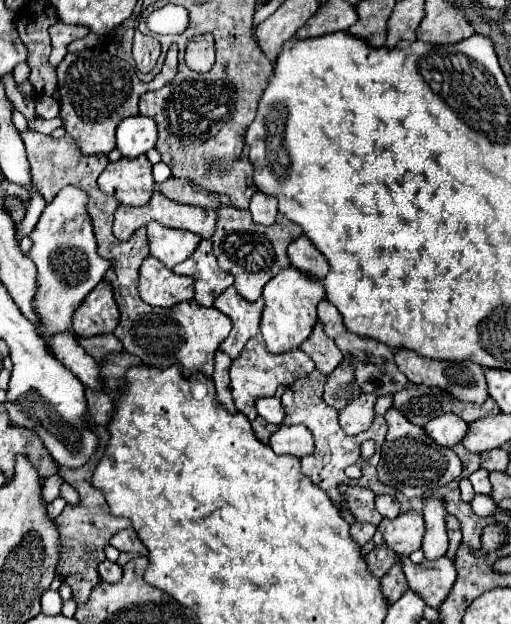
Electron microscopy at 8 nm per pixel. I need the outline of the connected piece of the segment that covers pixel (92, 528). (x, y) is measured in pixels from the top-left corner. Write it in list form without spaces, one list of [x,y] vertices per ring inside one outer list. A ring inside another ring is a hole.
[[[96,449],[94,457],[82,465],[80,469],[58,469],[60,471],[60,477],[72,485],[78,495],[80,495],[80,503],[78,505],[66,505],[64,511],[54,519],[54,525],[58,527],[58,533],[60,533],[60,561],[58,561],[58,575],[72,587],[74,591],[74,601],[76,603],[86,603],[88,601],[88,595],[92,591],[94,585],[98,585],[98,573],[96,573],[96,567],[100,565],[100,561],[104,561],[104,547],[108,545],[110,537],[122,529],[128,529],[130,527],[130,521],[124,519],[124,517],[114,517],[110,511],[108,511],[108,505],[104,501],[104,495],[102,491],[94,489],[90,485],[90,477],[92,477],[92,471],[96,467],[96,463],[100,461],[104,451]]]

